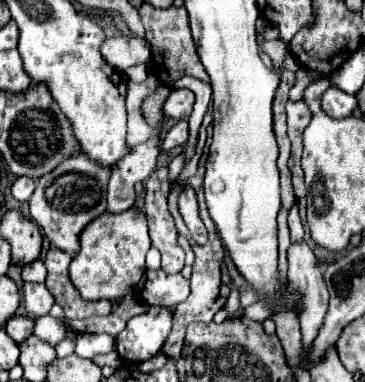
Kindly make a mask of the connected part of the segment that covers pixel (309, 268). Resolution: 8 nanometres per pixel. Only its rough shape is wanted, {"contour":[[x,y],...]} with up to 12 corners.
{"contour":[[302,240],[290,244],[288,280],[304,292],[304,350],[328,310],[324,270]]}

